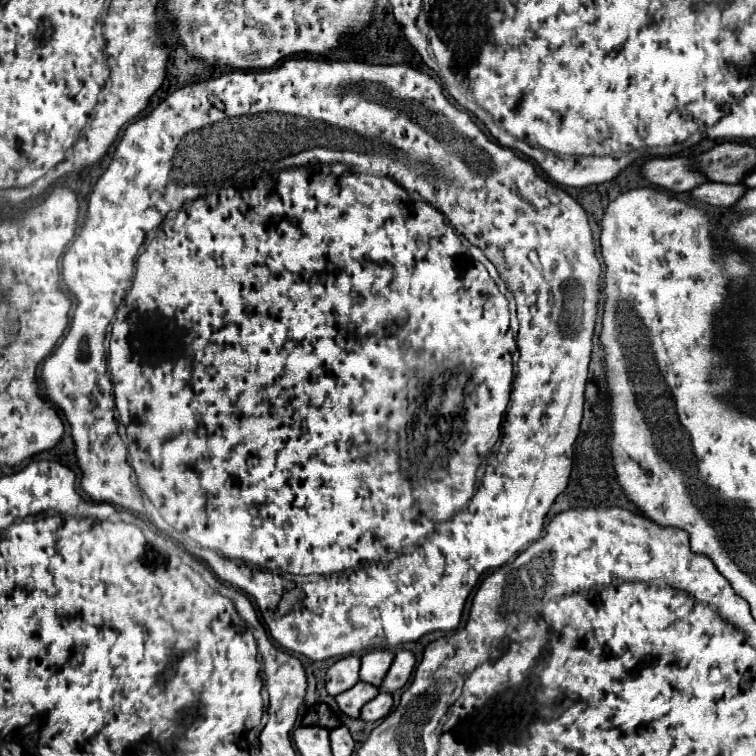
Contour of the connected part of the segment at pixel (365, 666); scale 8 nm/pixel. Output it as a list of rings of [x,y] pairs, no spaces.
[[[372,650],[362,656],[362,666],[360,666],[360,680],[374,684],[380,688],[384,676],[390,670],[394,654],[390,650]]]

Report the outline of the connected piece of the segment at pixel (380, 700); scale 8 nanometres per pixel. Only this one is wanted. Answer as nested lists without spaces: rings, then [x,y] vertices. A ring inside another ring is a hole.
[[[380,690],[378,696],[374,700],[370,700],[364,708],[362,708],[362,714],[360,718],[362,720],[368,720],[368,722],[376,722],[376,720],[382,720],[390,714],[392,710],[392,704],[394,704],[394,698],[390,692],[386,690]]]

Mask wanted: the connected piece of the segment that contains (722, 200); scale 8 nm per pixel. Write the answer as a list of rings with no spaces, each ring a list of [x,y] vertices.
[[[708,182],[702,184],[700,188],[692,190],[692,196],[700,202],[712,204],[712,206],[724,206],[730,208],[734,206],[744,194],[746,194],[744,184],[722,184],[722,182]]]

